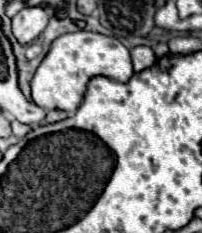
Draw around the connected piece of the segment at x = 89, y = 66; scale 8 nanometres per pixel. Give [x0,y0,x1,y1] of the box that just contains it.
[32,31,134,113]

